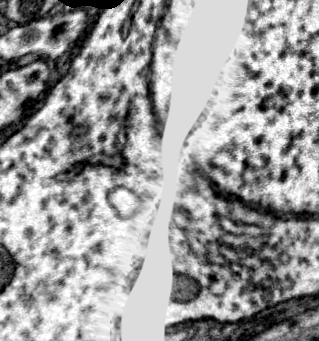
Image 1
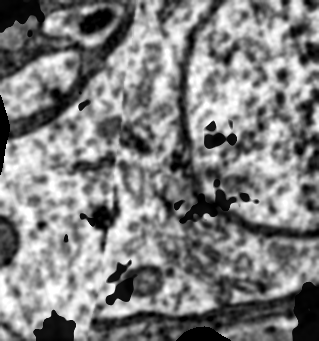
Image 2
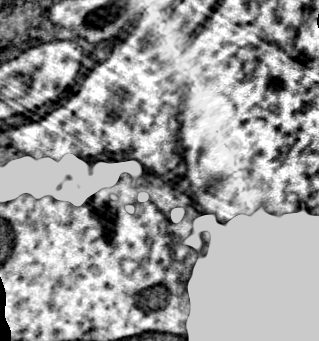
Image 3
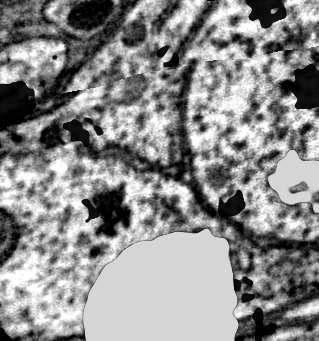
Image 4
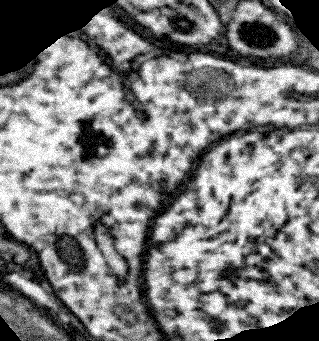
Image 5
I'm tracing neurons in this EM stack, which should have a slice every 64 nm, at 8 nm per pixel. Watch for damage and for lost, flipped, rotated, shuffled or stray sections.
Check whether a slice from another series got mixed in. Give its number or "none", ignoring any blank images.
none

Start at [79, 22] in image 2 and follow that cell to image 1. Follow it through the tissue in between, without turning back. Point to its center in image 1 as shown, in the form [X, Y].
[53, 37]

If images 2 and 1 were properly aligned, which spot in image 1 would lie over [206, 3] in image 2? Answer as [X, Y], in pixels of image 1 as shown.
[155, 10]

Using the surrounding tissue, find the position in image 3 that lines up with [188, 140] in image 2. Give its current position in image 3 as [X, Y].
[186, 155]

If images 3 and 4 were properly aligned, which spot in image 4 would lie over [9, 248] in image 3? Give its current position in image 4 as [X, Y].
[14, 241]

